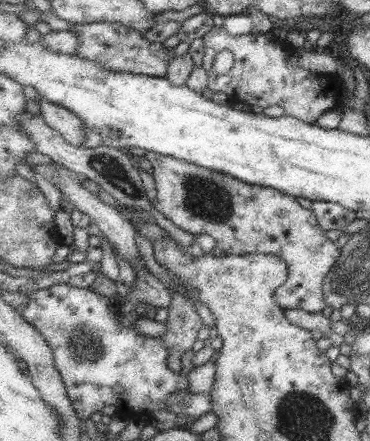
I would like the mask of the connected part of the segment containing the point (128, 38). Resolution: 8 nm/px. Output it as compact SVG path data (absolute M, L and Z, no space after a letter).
M119 22L72 23L71 31L79 35L79 48L75 55L83 59L97 60L111 71L141 73L152 77L165 77L171 54L161 43L149 43L140 33Z

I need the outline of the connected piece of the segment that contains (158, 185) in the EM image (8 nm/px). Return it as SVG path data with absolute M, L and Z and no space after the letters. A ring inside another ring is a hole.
M146 152L144 157L149 160L153 169L152 177L156 195L153 197L152 205L165 218L189 234L207 234L215 240L215 246L223 250L223 254L261 253L275 255L284 260L288 264L288 278L283 287L275 290L276 303L283 310L299 308L309 313L327 312L323 295L324 278L335 264L339 250L333 242L325 240L316 216L313 216L309 209L301 207L295 197L289 196L288 193L277 192L273 188L247 184L224 172L199 167L184 160L177 160L172 156Z

